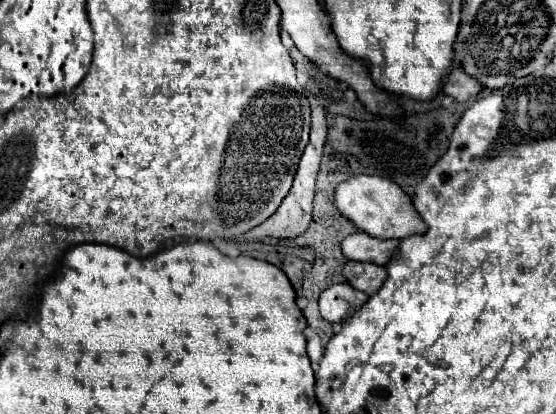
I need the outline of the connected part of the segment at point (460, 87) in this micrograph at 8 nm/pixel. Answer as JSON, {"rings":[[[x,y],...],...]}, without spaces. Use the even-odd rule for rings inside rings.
{"rings":[[[453,68],[451,76],[447,76],[443,82],[443,92],[457,102],[465,102],[477,96],[481,92],[481,86],[477,86],[477,82],[471,76],[465,76],[461,68]]]}

